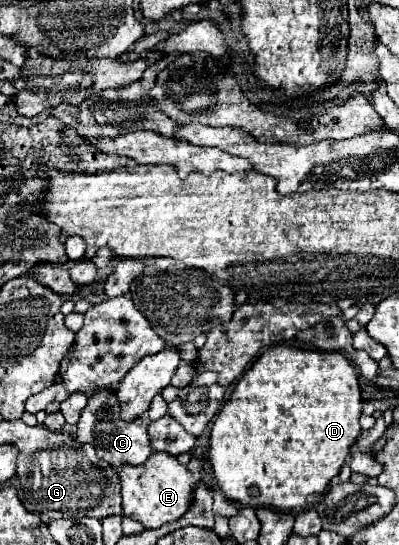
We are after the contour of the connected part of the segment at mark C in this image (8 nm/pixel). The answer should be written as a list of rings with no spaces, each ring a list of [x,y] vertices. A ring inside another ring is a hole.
[[[96,392],[92,398],[88,398],[88,406],[82,410],[82,416],[76,428],[78,428],[76,440],[92,444],[96,448],[96,456],[100,460],[106,460],[106,464],[110,464],[114,470],[118,470],[124,464],[130,464],[130,466],[144,464],[152,454],[148,434],[146,434],[148,424],[142,418],[134,422],[124,422],[118,412],[116,394],[112,392]]]

